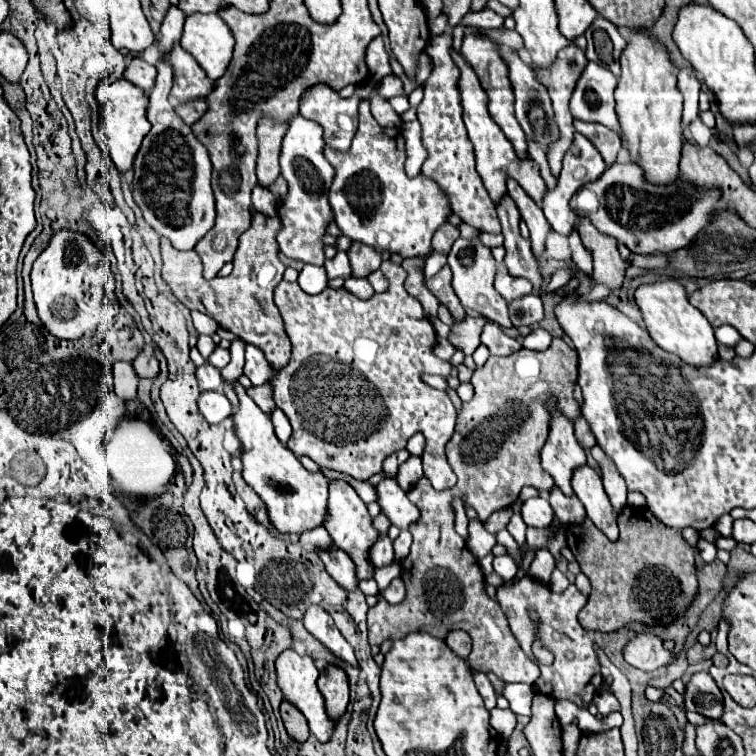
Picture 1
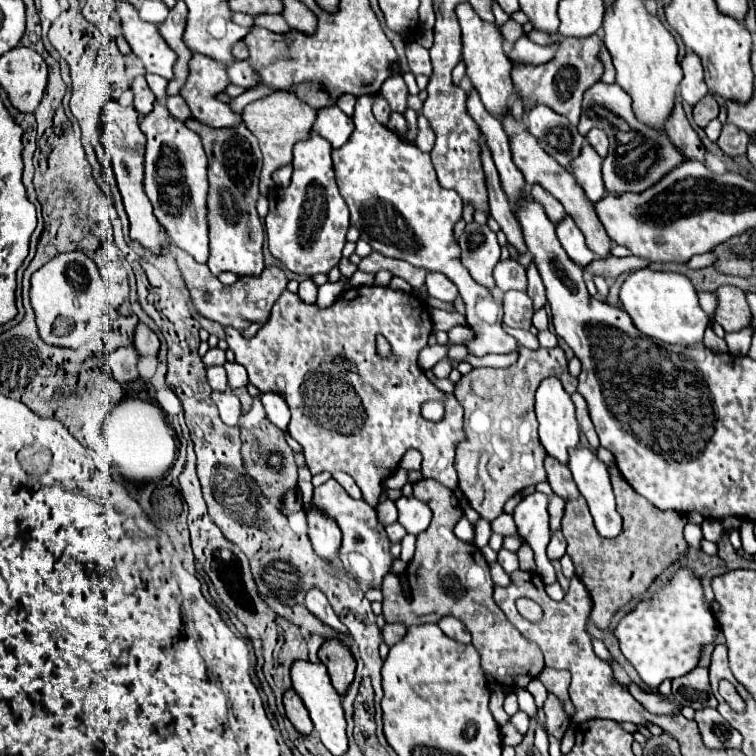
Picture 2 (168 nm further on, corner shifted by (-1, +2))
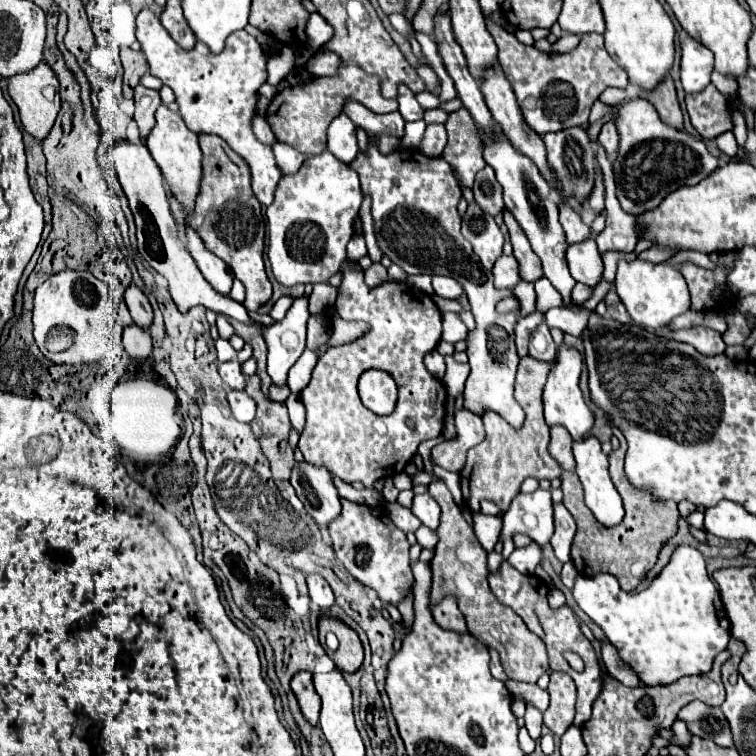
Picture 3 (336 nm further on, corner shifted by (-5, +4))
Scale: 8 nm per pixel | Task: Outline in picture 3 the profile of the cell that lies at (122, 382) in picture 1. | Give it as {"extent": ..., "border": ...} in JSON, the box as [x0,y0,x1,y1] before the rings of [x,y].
{"extent":[124,323,152,359],"border":[[[136,323],[124,329],[124,349],[134,359],[144,359],[152,353],[152,337],[148,331],[138,327]]]}

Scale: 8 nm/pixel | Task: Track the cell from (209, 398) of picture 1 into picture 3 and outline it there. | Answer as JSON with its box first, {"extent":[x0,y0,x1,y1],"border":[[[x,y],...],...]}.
{"extent":[228,391,256,423],"border":[[[230,391],[228,401],[232,407],[232,413],[238,421],[250,423],[256,415],[256,401],[246,391]]]}

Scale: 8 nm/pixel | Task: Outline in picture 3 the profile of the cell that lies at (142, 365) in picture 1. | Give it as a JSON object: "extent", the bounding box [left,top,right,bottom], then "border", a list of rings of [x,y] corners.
{"extent":[124,283,152,329],"border":[[[132,283],[124,293],[124,301],[128,305],[128,311],[134,319],[134,323],[144,325],[144,329],[148,329],[152,323],[152,307],[150,307],[148,297]]]}

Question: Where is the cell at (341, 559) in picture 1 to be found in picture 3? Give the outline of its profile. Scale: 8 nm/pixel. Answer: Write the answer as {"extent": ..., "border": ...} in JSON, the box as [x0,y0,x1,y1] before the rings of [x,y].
{"extent":[290,461,340,529],"border":[[[308,461],[296,463],[292,467],[290,483],[310,517],[322,529],[340,515],[340,497],[332,483],[332,473],[324,465],[312,465]]]}

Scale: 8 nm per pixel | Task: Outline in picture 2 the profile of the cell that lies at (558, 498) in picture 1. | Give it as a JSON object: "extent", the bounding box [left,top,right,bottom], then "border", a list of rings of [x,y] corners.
{"extent":[544,457,580,501],"border":[[[548,457],[544,459],[544,465],[546,465],[546,473],[548,473],[548,483],[550,483],[554,495],[568,499],[568,501],[580,497],[580,491],[566,465],[556,463],[556,459],[548,459]]]}

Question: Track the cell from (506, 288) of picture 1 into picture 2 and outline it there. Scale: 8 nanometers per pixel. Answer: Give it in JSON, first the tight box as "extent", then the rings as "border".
{"extent":[494,259,528,293],"border":[[[514,259],[500,261],[494,267],[494,281],[496,281],[496,285],[498,285],[498,289],[502,293],[512,291],[512,289],[524,291],[528,287],[528,283],[526,283],[526,269]]]}

